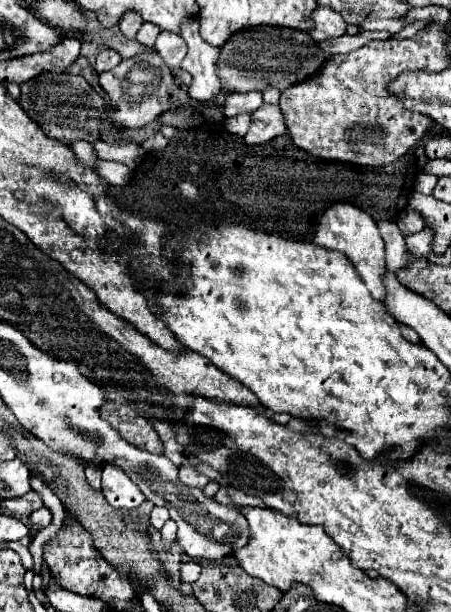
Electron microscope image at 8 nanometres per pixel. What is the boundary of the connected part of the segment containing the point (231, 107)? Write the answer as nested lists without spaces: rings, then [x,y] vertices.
[[[249,91],[249,93],[231,93],[227,95],[225,101],[225,115],[239,115],[239,113],[253,113],[255,109],[259,109],[259,105],[263,103],[261,93],[259,91]]]

